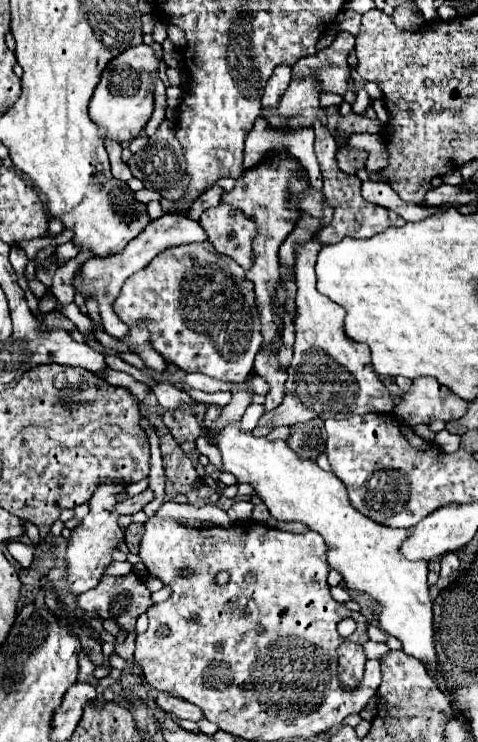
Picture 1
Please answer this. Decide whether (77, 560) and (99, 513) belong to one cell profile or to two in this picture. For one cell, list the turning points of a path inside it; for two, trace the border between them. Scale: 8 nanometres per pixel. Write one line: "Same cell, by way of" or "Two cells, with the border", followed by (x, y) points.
Same cell, by way of (92, 536)

